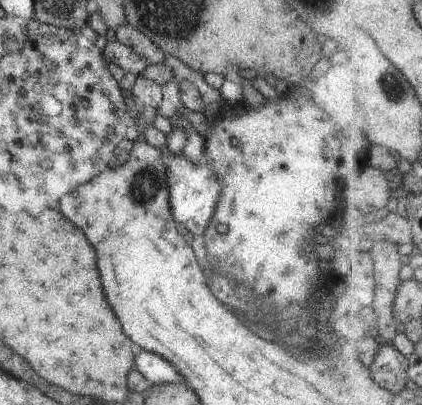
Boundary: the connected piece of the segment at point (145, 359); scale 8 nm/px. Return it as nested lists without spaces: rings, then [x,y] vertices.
[[[139,352],[135,358],[135,368],[145,376],[151,385],[160,384],[161,382],[184,382],[183,374],[171,366],[166,358],[161,358],[151,352]]]

